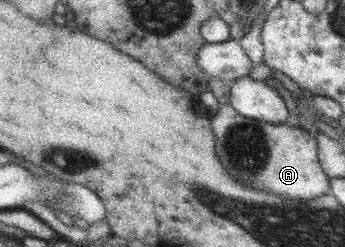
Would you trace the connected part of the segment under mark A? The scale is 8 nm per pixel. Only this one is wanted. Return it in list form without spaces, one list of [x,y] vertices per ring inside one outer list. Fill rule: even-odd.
[[[218,104],[209,125],[213,130],[213,148],[221,165],[241,184],[297,200],[329,193],[329,176],[318,162],[315,136],[299,128],[294,121],[265,123],[239,115],[229,104]]]

